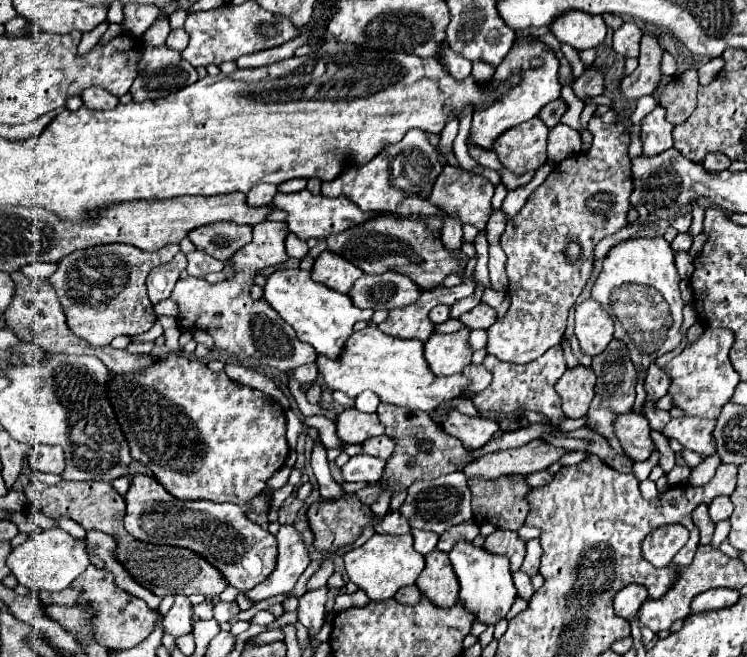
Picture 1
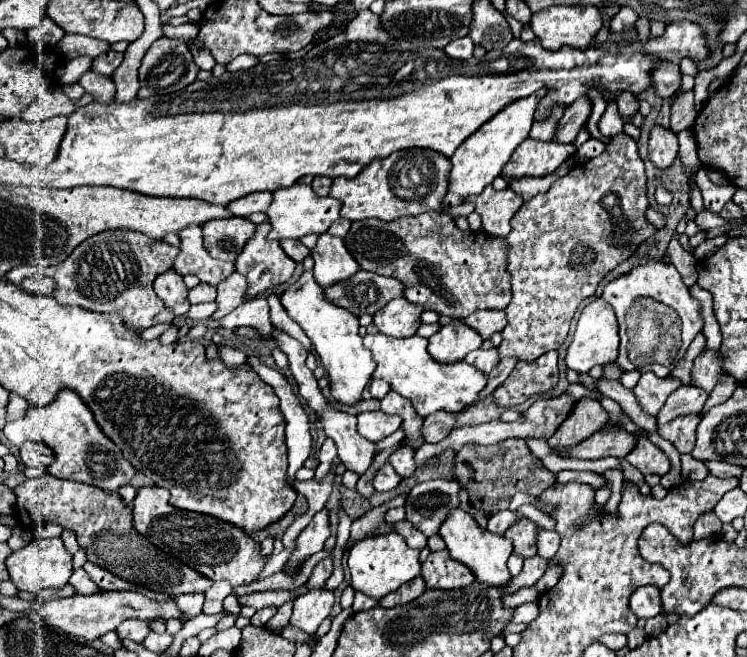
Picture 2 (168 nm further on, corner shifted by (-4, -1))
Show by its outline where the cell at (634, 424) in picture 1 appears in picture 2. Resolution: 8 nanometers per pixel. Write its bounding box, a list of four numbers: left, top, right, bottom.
[625,431,669,475]

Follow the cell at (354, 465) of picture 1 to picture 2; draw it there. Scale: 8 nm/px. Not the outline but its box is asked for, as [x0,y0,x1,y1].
[373,463,401,491]

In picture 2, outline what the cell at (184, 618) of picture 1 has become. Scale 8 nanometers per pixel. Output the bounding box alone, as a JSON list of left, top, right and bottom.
[173,593,205,623]

